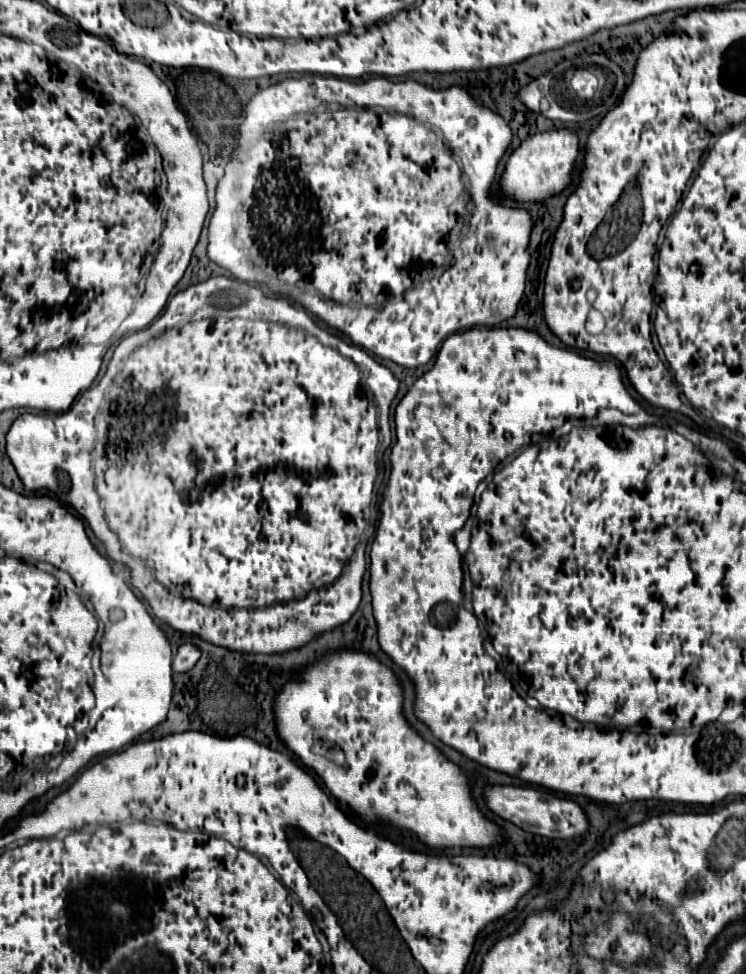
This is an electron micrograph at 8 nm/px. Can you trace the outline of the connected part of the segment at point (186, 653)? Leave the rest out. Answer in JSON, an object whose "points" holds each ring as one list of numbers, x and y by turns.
{"points":[[183,643,177,655,173,657,173,673,187,673,197,663,199,657,201,657,201,651,193,643]]}

